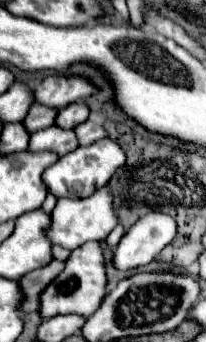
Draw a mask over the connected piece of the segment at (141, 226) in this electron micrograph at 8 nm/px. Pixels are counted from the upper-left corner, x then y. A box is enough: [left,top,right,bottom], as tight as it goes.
[113,212,177,270]

